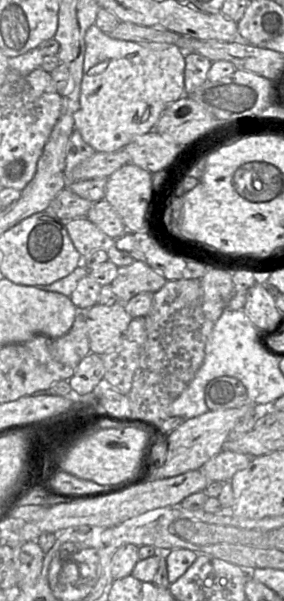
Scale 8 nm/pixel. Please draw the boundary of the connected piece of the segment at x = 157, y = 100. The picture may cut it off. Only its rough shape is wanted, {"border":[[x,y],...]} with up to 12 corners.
{"border":[[85,33],[74,129],[96,152],[185,95],[176,45]]}

